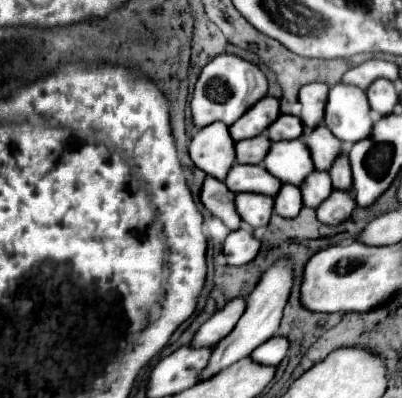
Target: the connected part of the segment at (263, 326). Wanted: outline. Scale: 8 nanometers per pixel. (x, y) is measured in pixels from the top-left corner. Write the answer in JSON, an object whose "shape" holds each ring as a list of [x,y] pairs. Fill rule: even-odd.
{"shape":[[[285,256],[277,258],[263,272],[261,280],[255,286],[255,290],[247,296],[247,310],[243,312],[243,316],[241,316],[239,324],[233,328],[233,332],[217,344],[217,348],[215,348],[215,352],[213,352],[213,356],[211,356],[203,376],[199,380],[207,378],[207,376],[213,376],[215,372],[231,366],[235,360],[241,360],[243,356],[249,356],[259,344],[269,340],[275,334],[275,330],[279,328],[279,322],[281,322],[281,316],[283,316],[283,308],[285,308],[285,304],[289,300],[291,288],[293,288],[293,260],[285,258]]]}

